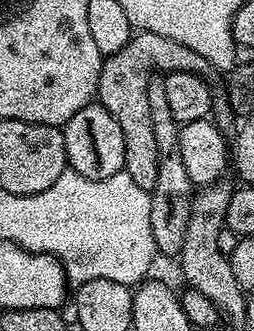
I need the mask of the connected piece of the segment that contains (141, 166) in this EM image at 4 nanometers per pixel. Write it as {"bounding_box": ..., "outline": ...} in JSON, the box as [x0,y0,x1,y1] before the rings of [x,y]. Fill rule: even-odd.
{"bounding_box":[97,32,208,193],"outline":[[[138,32],[131,35],[130,40],[119,52],[105,57],[98,79],[97,103],[103,104],[116,118],[120,130],[124,134],[124,170],[140,190],[151,193],[156,186],[160,154],[156,150],[156,133],[152,131],[152,114],[148,106],[148,80],[154,73],[169,74],[171,72],[192,72],[205,75],[208,70],[206,59],[196,50],[188,50],[180,42],[172,42],[172,38],[164,38],[164,34]]]}

